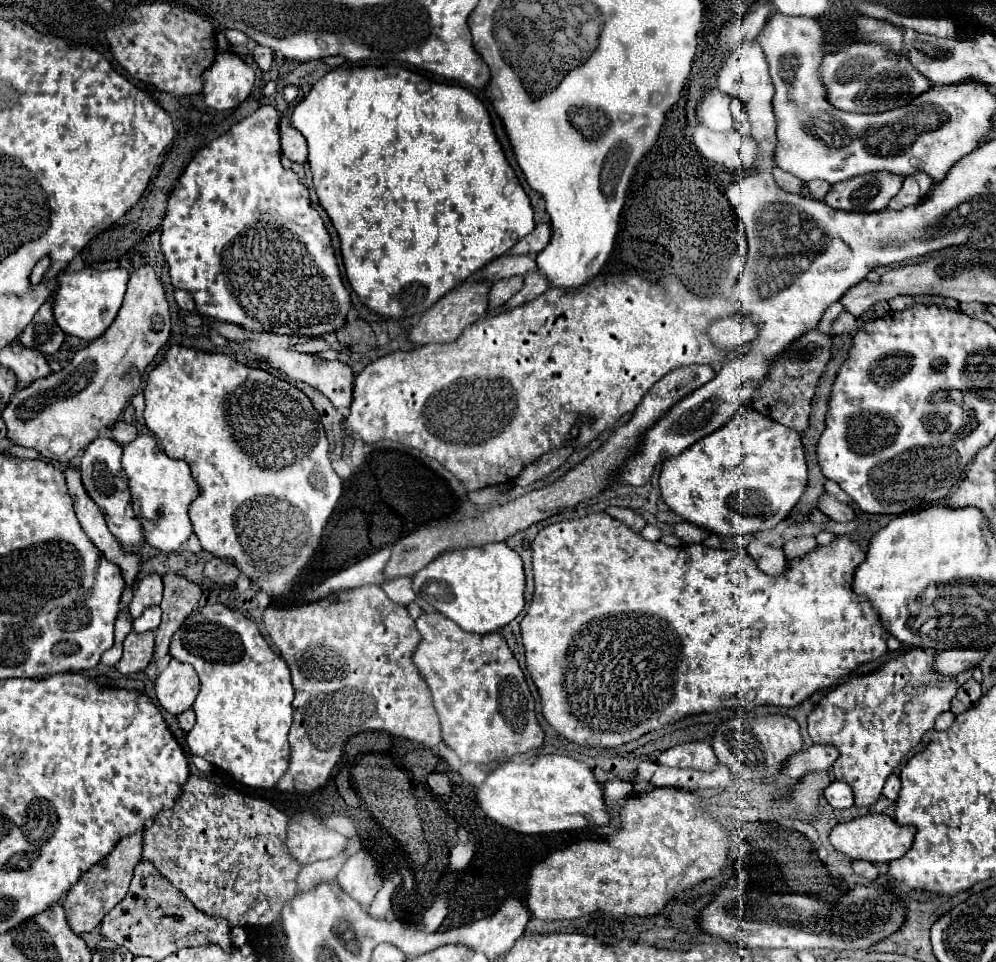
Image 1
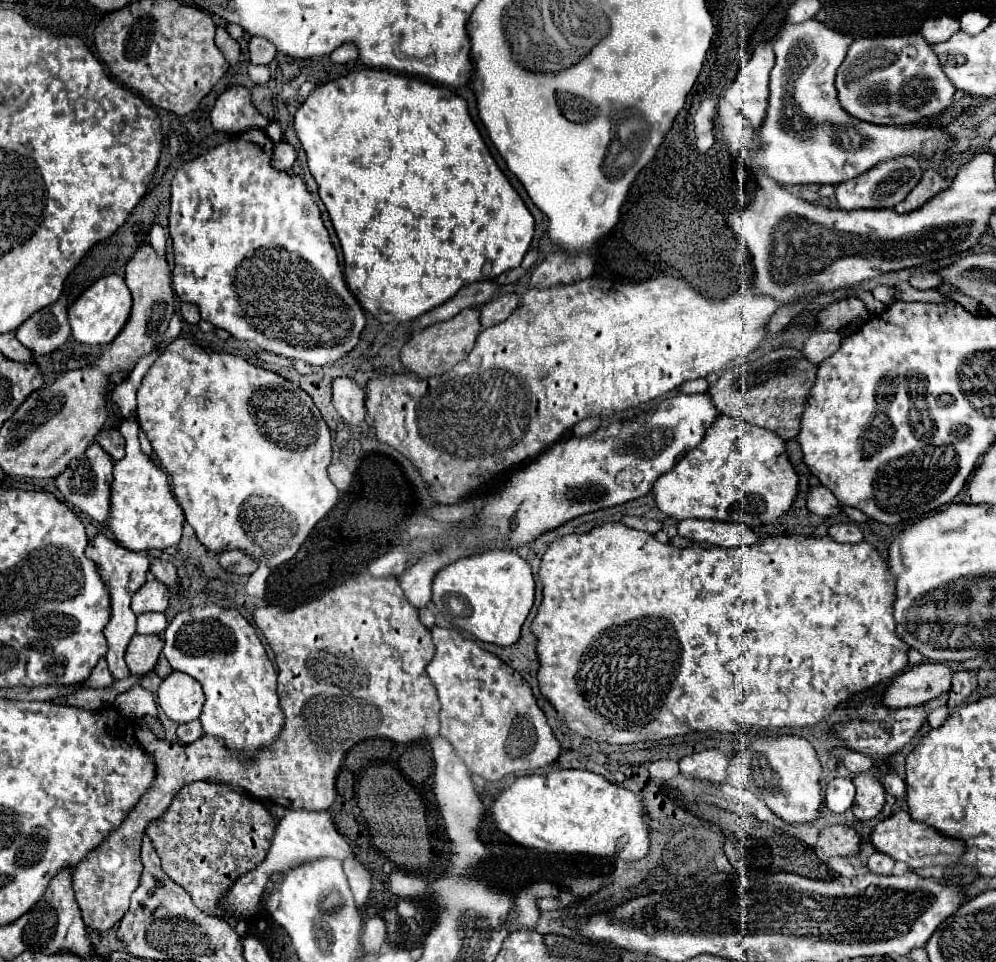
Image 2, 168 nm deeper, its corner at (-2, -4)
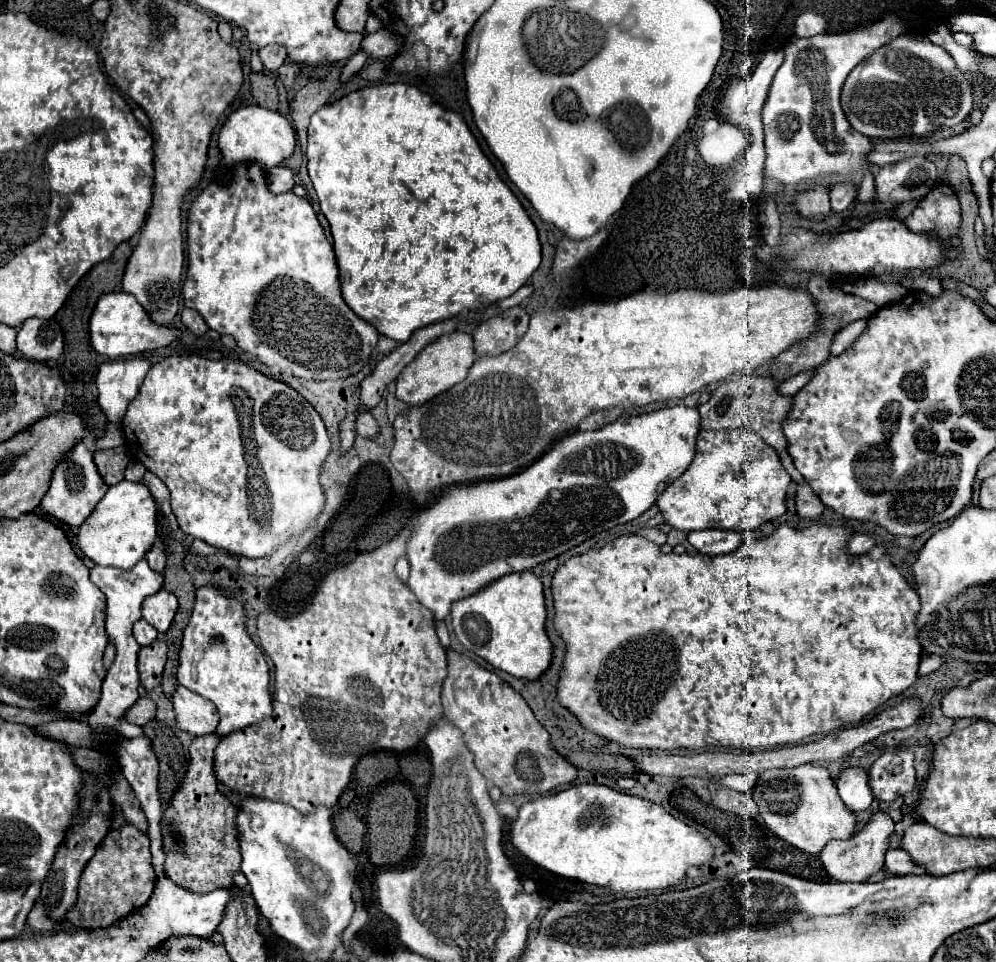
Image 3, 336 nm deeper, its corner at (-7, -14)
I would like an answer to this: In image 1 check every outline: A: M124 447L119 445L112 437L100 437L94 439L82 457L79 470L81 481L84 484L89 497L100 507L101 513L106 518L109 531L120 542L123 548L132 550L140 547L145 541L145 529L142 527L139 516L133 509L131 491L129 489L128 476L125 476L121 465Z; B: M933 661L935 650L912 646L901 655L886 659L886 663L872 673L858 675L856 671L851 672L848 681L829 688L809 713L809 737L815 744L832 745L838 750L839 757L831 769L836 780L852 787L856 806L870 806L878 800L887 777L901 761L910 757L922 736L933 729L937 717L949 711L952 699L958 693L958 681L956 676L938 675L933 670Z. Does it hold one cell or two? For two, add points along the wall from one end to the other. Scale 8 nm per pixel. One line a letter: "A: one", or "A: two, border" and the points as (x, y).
A: one
B: one

